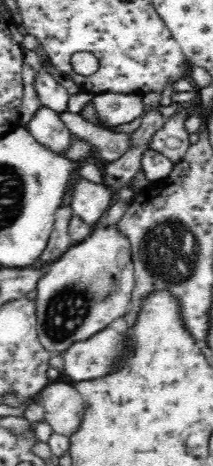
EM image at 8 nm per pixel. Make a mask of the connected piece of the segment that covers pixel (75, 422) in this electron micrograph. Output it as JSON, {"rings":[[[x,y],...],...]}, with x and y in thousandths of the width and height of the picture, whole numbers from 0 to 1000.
{"rings":[[[254,818],[192,837],[178,854],[249,927],[324,938],[371,921],[404,869],[352,830],[319,820]]]}

